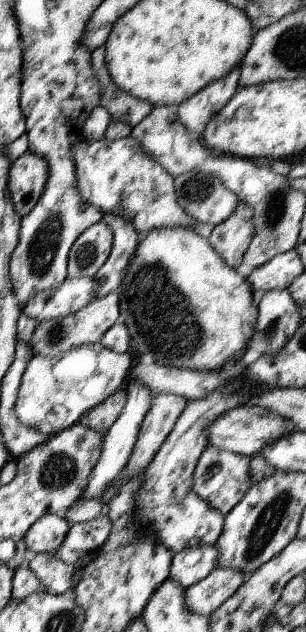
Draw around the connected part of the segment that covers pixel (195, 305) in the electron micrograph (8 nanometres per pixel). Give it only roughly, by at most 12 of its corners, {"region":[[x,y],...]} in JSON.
{"region":[[191,228],[141,235],[118,322],[160,366],[243,359],[258,300]]}

